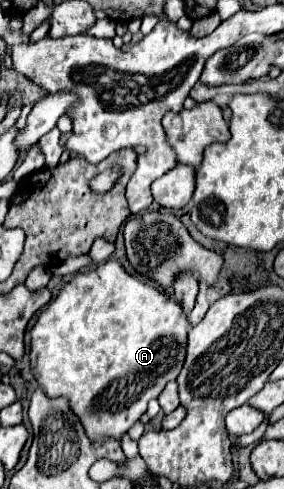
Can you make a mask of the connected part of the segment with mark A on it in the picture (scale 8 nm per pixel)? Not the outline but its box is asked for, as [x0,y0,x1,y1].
[30,260,188,442]

